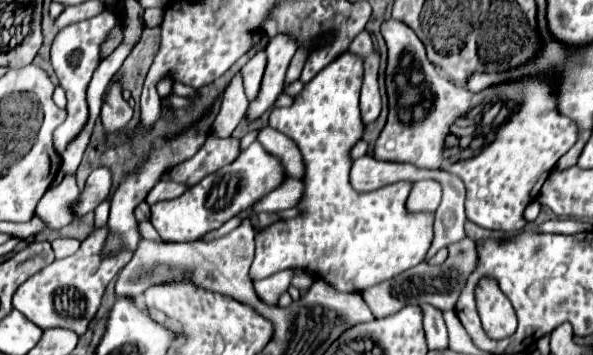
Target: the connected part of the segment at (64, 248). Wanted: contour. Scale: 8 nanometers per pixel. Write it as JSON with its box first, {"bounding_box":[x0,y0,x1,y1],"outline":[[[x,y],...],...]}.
{"bounding_box":[52,238,80,258],"outline":[[[56,238],[52,242],[52,250],[56,254],[56,258],[66,258],[70,254],[74,254],[80,248],[80,240],[76,238]]]}

